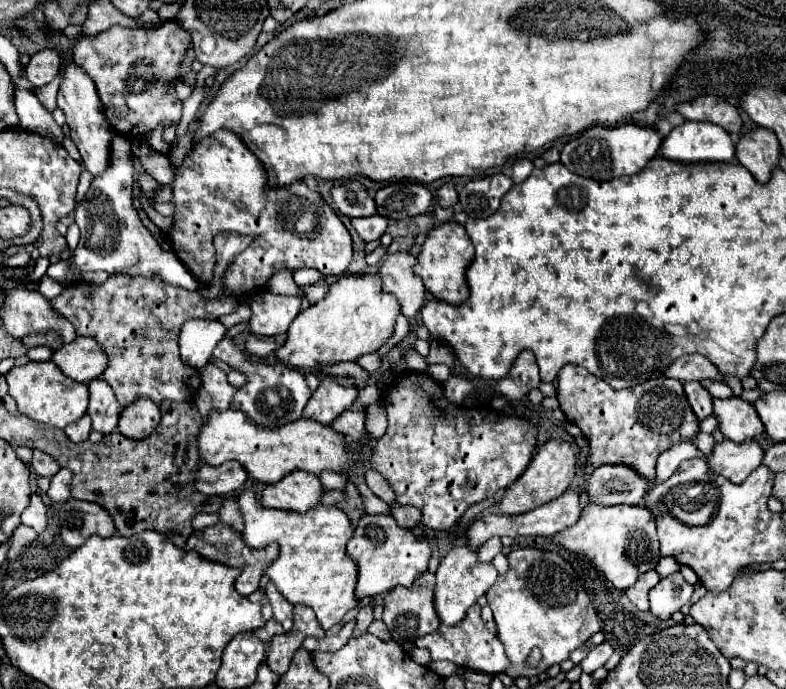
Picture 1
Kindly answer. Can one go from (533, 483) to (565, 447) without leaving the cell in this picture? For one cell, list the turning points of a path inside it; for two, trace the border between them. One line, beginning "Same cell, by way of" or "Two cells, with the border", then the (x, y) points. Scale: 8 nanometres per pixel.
Same cell, by way of (547, 476)

